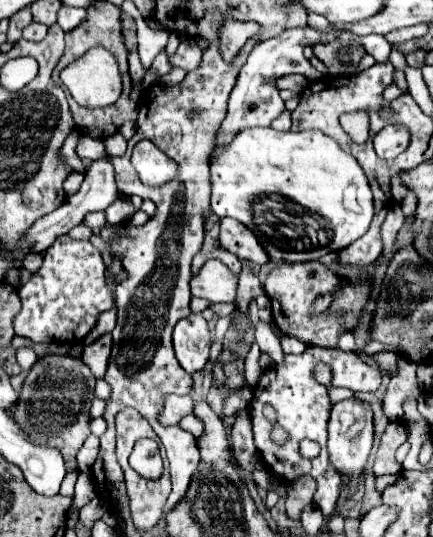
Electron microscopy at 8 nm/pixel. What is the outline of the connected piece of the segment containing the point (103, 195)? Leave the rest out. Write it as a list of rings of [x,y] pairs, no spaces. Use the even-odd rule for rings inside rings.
[[[104,157],[100,161],[94,161],[88,167],[86,179],[82,183],[82,191],[78,191],[76,195],[68,197],[68,201],[64,201],[64,205],[60,205],[60,209],[56,209],[56,211],[44,215],[40,221],[36,221],[36,225],[28,231],[28,237],[24,237],[26,241],[20,243],[20,249],[16,249],[16,253],[30,253],[30,251],[42,253],[42,251],[46,251],[56,241],[56,237],[66,235],[74,225],[80,225],[86,213],[90,213],[90,211],[104,211],[116,199],[118,199],[118,189],[116,189],[116,183],[114,183],[114,169],[112,169],[108,157]]]

